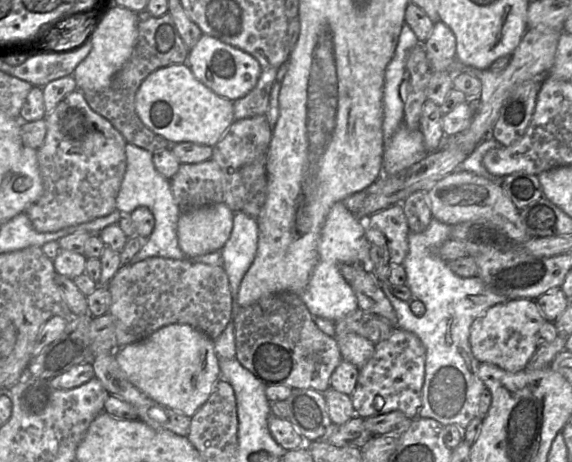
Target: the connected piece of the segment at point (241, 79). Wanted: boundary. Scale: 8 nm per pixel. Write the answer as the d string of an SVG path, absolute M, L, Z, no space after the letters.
M202 34L189 51L187 64L194 76L217 95L235 101L247 95L257 84L262 68L249 53Z

